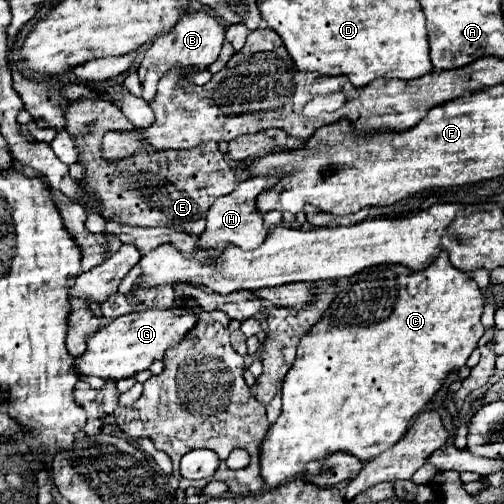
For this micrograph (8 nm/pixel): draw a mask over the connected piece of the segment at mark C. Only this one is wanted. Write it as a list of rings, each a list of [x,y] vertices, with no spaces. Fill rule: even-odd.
[[[439,254],[437,260],[431,266],[427,266],[425,270],[411,270],[411,268],[401,266],[401,264],[387,264],[387,266],[381,264],[381,266],[365,268],[365,272],[359,272],[359,274],[351,276],[349,280],[343,280],[341,284],[347,284],[347,288],[337,294],[337,298],[333,300],[329,310],[323,314],[321,322],[315,324],[311,328],[311,332],[301,338],[299,348],[297,348],[297,360],[285,376],[283,412],[281,412],[279,420],[269,428],[267,438],[263,442],[263,450],[261,450],[261,476],[263,476],[265,484],[269,484],[271,488],[279,486],[281,482],[285,482],[289,478],[301,476],[305,472],[307,462],[323,460],[329,452],[343,450],[343,452],[349,452],[349,454],[357,456],[359,460],[367,462],[367,460],[375,458],[377,454],[385,452],[387,448],[391,448],[393,444],[397,444],[397,440],[401,440],[401,436],[407,432],[413,416],[417,416],[421,412],[421,408],[427,402],[431,402],[433,396],[439,392],[439,388],[445,384],[445,378],[449,376],[449,372],[459,370],[467,364],[471,352],[477,348],[477,342],[483,336],[483,326],[481,326],[483,296],[481,296],[481,290],[471,276],[467,276],[465,272],[461,272],[449,264],[449,254]]]

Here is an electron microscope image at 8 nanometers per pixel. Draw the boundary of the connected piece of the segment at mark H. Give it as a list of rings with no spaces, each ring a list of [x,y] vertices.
[[[281,172],[253,176],[249,180],[239,182],[231,194],[221,196],[207,214],[207,230],[199,236],[199,248],[225,248],[225,244],[233,244],[243,250],[259,248],[265,242],[265,232],[269,230],[263,224],[263,214],[257,212],[257,196],[273,188],[273,184],[277,184],[279,178]]]

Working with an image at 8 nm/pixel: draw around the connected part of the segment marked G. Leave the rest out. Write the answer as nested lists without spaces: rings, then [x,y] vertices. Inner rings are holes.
[[[173,304],[171,308],[145,308],[113,320],[87,338],[87,352],[75,360],[77,374],[121,380],[147,370],[155,360],[163,360],[165,352],[177,346],[187,332],[195,328],[197,318],[191,314],[185,304]]]

